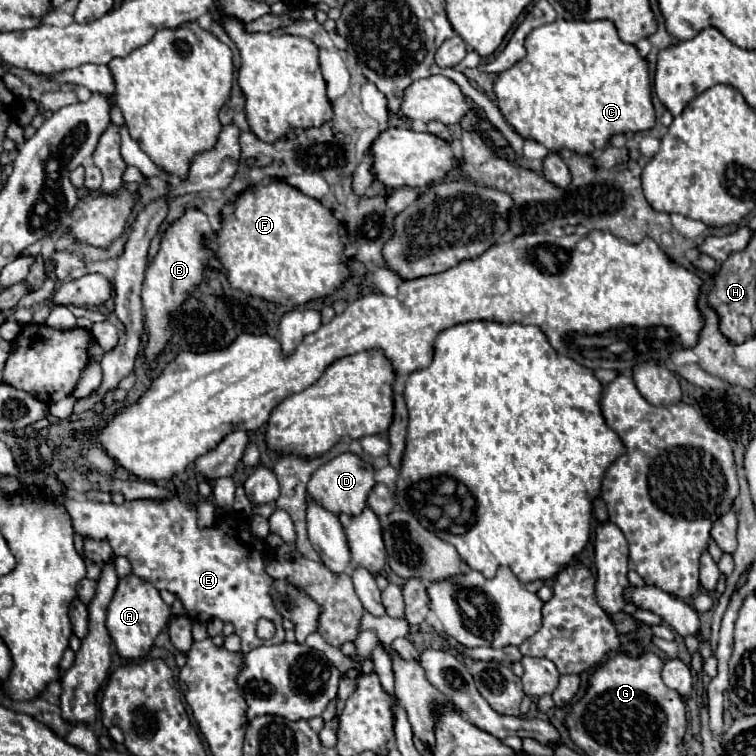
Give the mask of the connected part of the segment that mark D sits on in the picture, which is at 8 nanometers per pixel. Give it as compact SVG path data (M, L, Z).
M344 453L344 455L338 455L334 457L332 461L328 461L326 465L322 465L314 475L312 479L308 481L306 485L306 493L308 497L322 505L324 509L328 509L330 513L334 513L336 517L338 515L348 515L348 517L354 517L358 513L362 513L362 509L366 507L366 497L368 493L372 491L374 487L374 473L372 469L366 469L366 465L362 463L362 459L354 453Z

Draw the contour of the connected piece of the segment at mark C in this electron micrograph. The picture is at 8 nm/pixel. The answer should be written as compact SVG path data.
M556 19L534 29L526 37L524 47L526 57L502 71L494 81L498 107L506 123L512 125L522 139L538 141L552 153L566 147L580 155L590 155L594 149L604 149L608 139L616 133L638 133L654 127L656 115L650 99L648 63L634 45L620 41L610 21Z

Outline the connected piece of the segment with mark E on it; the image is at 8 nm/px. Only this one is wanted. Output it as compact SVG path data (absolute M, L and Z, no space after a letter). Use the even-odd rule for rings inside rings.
M180 491L168 501L124 501L122 505L76 501L64 493L58 493L56 501L70 513L76 533L108 541L116 557L130 561L132 575L152 583L156 589L176 593L192 621L206 623L218 617L232 623L234 633L242 639L242 653L262 643L276 645L284 641L282 617L268 595L272 577L264 571L266 547L262 539L252 537L246 523L224 517L224 521L216 521L208 529L198 529L196 503L188 491ZM262 617L274 623L274 639L258 639L256 621Z

